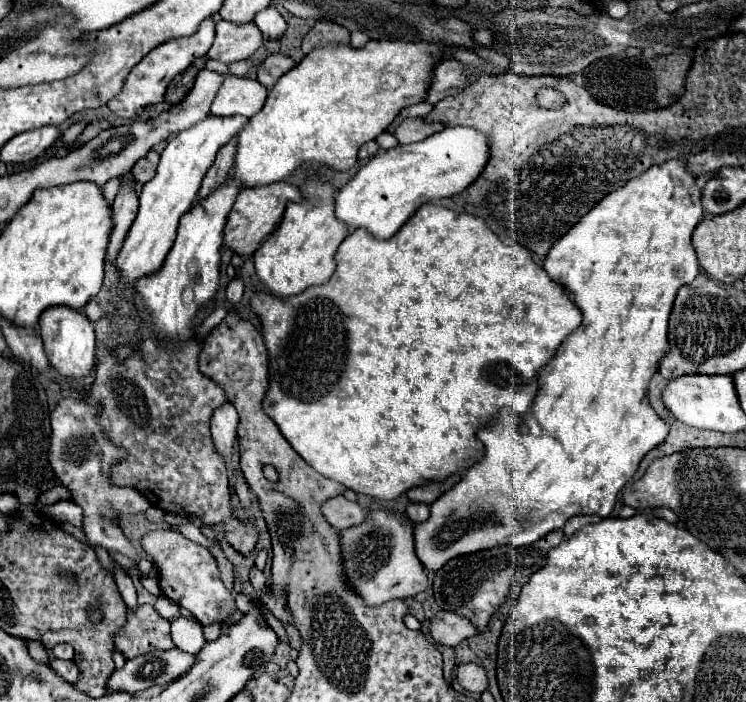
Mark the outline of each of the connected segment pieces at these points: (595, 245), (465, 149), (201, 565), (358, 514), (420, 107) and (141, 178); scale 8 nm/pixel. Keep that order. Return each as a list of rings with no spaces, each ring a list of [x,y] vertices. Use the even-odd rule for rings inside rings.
[[[670,159],[670,161],[664,161],[660,165],[648,167],[642,175],[630,179],[618,191],[612,191],[610,195],[606,195],[558,243],[554,243],[554,247],[550,247],[542,267],[546,269],[550,279],[558,281],[568,291],[568,297],[572,301],[576,301],[576,305],[582,311],[582,325],[562,341],[562,345],[558,347],[558,351],[554,353],[550,363],[546,367],[542,367],[542,371],[538,375],[540,391],[538,391],[536,401],[532,403],[530,411],[524,417],[514,415],[514,411],[500,411],[500,415],[498,415],[498,419],[494,421],[492,427],[478,431],[478,439],[486,447],[484,459],[478,461],[476,465],[472,465],[466,471],[466,475],[462,477],[460,483],[456,483],[450,491],[446,491],[442,497],[438,497],[432,503],[428,521],[416,525],[416,529],[414,529],[416,555],[418,555],[418,559],[422,559],[424,567],[428,567],[432,571],[438,571],[438,567],[442,567],[442,563],[446,563],[446,559],[452,559],[454,555],[466,555],[466,553],[474,553],[474,551],[482,551],[482,549],[490,549],[490,547],[498,547],[498,545],[514,545],[514,547],[530,545],[538,539],[542,539],[544,535],[548,535],[550,531],[562,529],[570,517],[576,517],[576,515],[608,517],[612,513],[618,491],[632,479],[632,475],[636,473],[642,457],[650,449],[660,445],[668,435],[668,425],[658,417],[658,413],[650,405],[648,385],[650,385],[650,379],[654,377],[654,373],[658,371],[658,363],[664,359],[664,355],[670,350],[666,333],[668,333],[670,311],[672,311],[672,303],[676,299],[676,293],[678,293],[680,287],[692,283],[694,277],[700,271],[694,247],[690,243],[690,237],[692,237],[694,227],[702,221],[702,215],[704,215],[702,189],[698,187],[696,177],[688,171],[688,165],[684,161]],[[520,421],[524,421],[526,427],[528,427],[526,435],[520,435],[520,431],[518,431]]]
[[[448,127],[426,137],[424,141],[392,147],[384,153],[374,155],[374,159],[362,165],[360,171],[354,175],[354,179],[350,179],[340,189],[334,209],[336,219],[350,229],[362,227],[370,231],[376,239],[390,239],[430,199],[442,199],[462,193],[480,175],[484,165],[486,165],[486,137],[470,127]]]
[[[178,531],[146,533],[142,539],[142,545],[146,553],[154,559],[156,567],[160,569],[158,581],[160,581],[162,593],[168,599],[172,599],[176,605],[188,609],[196,617],[198,623],[212,625],[216,621],[228,621],[228,617],[232,617],[232,613],[236,611],[234,595],[222,583],[218,563],[206,547],[186,539]]]
[[[334,497],[324,503],[324,517],[332,523],[332,527],[342,531],[360,525],[366,519],[366,509],[346,497]]]
[[[424,101],[424,103],[410,105],[410,107],[402,109],[402,111],[400,111],[400,117],[424,117],[424,115],[428,115],[430,111],[432,111],[432,105]]]
[[[148,151],[148,155],[144,155],[134,167],[132,167],[132,175],[138,183],[148,183],[154,175],[156,175],[156,167],[158,167],[160,155],[156,151]]]

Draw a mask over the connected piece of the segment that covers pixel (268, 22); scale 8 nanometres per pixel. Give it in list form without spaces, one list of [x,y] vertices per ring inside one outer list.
[[[274,7],[262,9],[254,17],[254,23],[262,31],[262,35],[266,39],[270,39],[270,41],[278,41],[284,35],[284,31],[286,31],[286,21],[284,21],[284,17]]]

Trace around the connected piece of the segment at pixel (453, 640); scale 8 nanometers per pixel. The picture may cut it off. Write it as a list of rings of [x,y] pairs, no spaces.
[[[440,611],[430,625],[430,633],[432,637],[448,647],[458,645],[460,641],[472,637],[478,633],[476,625],[472,625],[470,619],[466,619],[464,615],[452,613],[452,611]]]

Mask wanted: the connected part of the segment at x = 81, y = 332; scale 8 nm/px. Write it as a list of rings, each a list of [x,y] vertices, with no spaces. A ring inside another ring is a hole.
[[[56,307],[54,311],[46,311],[40,323],[40,337],[44,341],[44,349],[50,365],[64,377],[84,379],[92,373],[94,361],[94,327],[84,313],[70,311],[68,307]]]

